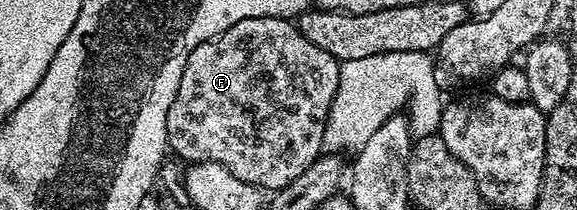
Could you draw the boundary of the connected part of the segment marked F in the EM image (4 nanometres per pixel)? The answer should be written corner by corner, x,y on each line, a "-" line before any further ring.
266,16
265,18
245,18
241,22
237,22
233,26
229,26
229,30
225,30
219,36
213,36
210,40
201,42
195,47
189,54
189,58
185,62
185,70
181,74
181,86
177,86
177,98
173,98
173,106
169,106
169,118
167,119
167,147
173,153
176,152
178,159
183,162
198,162
201,160
212,160
217,162
221,166
225,166
229,170
229,174
233,174
241,182
246,184
254,184
256,188
260,190
278,190
284,188
289,182
293,182
293,178
297,178
301,174
305,174
305,170
309,170
309,166
314,160
318,160
321,153
324,151
323,146
323,131
326,128
327,115
330,112
331,103
334,100
334,95
337,94
338,90
338,76
339,76
339,65
340,61
325,52
319,46
315,46
313,42
305,38
305,34
299,32
298,27
291,20
283,20
279,16

